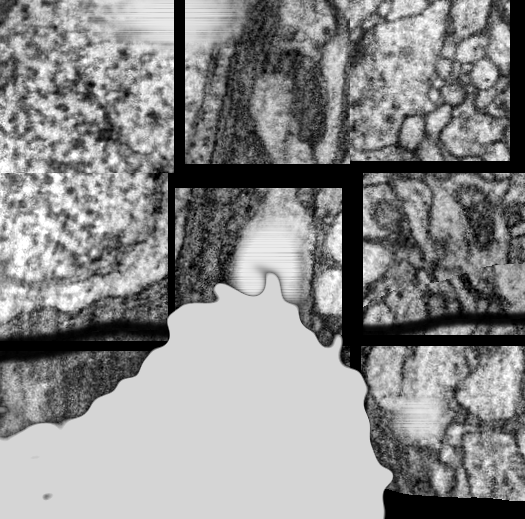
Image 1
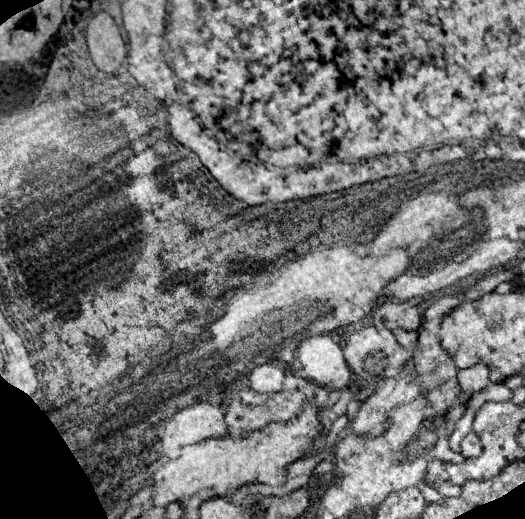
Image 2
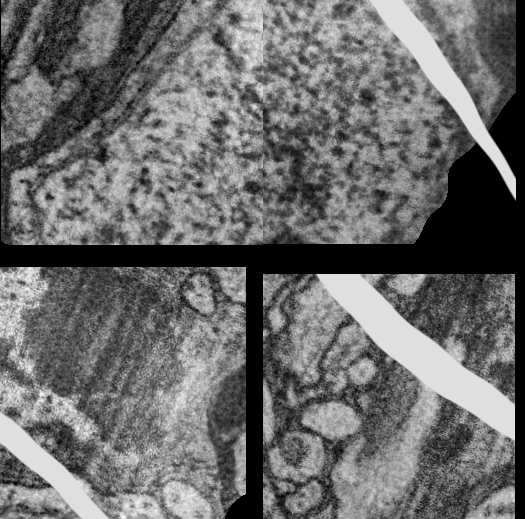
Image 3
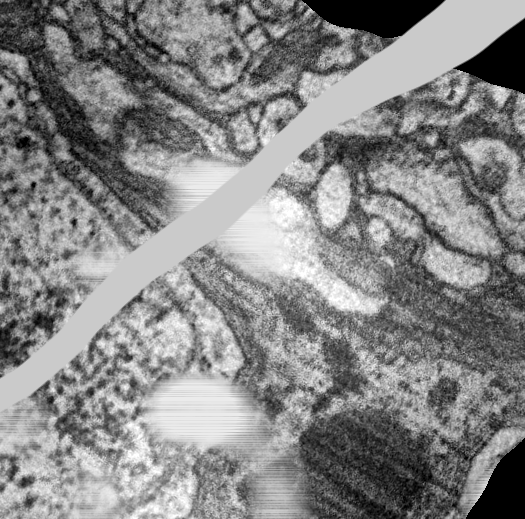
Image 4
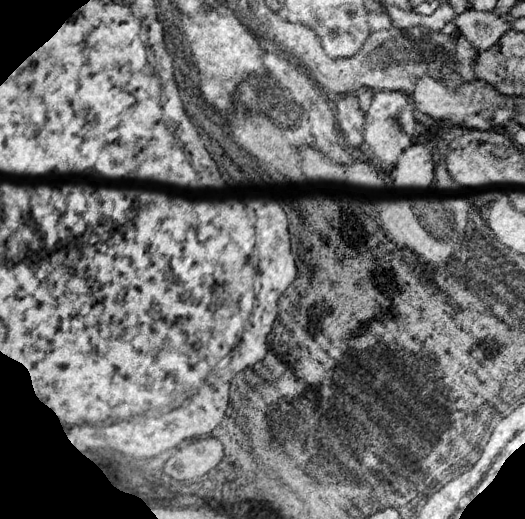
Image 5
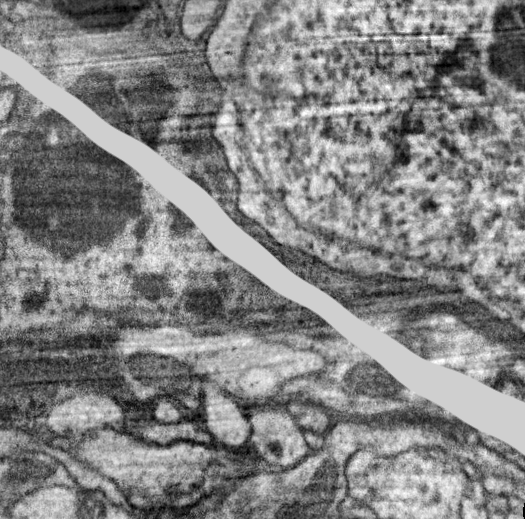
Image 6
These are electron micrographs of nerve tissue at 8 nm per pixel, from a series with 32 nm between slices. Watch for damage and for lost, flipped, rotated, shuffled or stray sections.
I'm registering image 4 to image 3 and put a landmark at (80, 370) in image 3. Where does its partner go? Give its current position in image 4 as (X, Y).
(322, 458)

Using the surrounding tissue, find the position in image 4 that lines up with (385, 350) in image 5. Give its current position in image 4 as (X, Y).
(350, 417)

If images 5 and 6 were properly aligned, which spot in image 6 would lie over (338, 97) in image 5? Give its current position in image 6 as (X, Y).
(333, 422)

